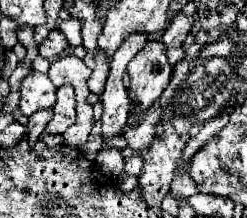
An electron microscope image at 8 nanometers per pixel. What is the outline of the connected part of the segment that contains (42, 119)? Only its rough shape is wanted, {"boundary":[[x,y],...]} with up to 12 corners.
{"boundary":[[52,108],[28,116],[26,132],[30,144],[36,144],[44,132]]}

